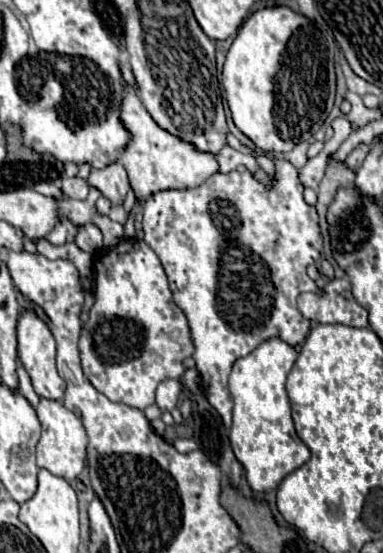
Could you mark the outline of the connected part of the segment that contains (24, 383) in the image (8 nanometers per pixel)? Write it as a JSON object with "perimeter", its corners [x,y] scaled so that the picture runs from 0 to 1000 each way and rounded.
{"perimeter":[[[50,658],[44,676],[50,676],[50,705],[55,705],[55,712],[70,716],[76,731],[81,731],[86,738],[97,738],[97,731],[102,731],[102,716],[91,712],[91,705],[86,705],[86,698],[81,698],[81,687],[76,687],[76,676],[65,673],[65,665],[60,665],[55,658]]]}

